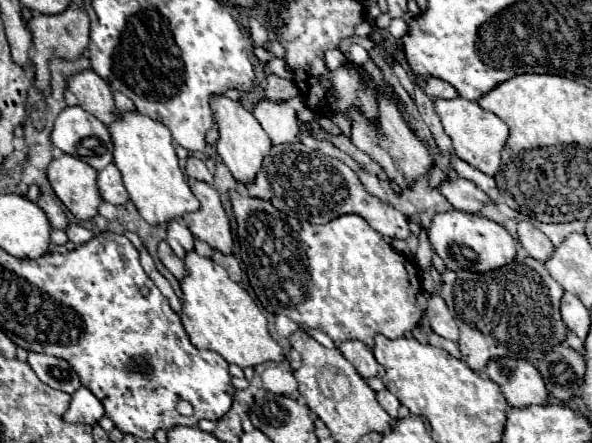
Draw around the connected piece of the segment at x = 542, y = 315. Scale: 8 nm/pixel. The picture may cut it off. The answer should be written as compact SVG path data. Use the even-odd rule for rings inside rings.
M528 257L528 263L514 261L512 265L490 273L446 271L442 273L440 285L440 297L446 301L460 327L460 353L468 367L476 373L480 373L490 359L500 357L538 363L548 351L552 351L554 345L564 343L566 333L560 319L562 295L564 289L550 277L544 263L532 261L532 257ZM456 295L460 295L458 303Z

